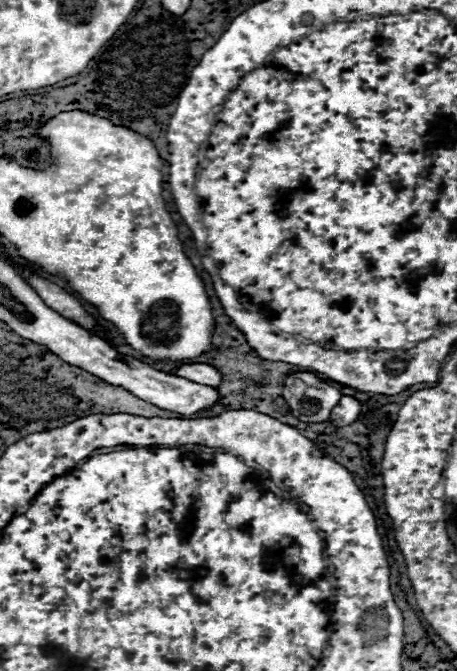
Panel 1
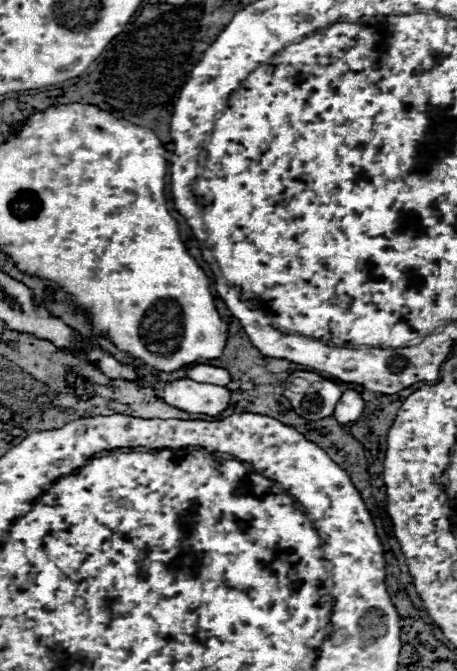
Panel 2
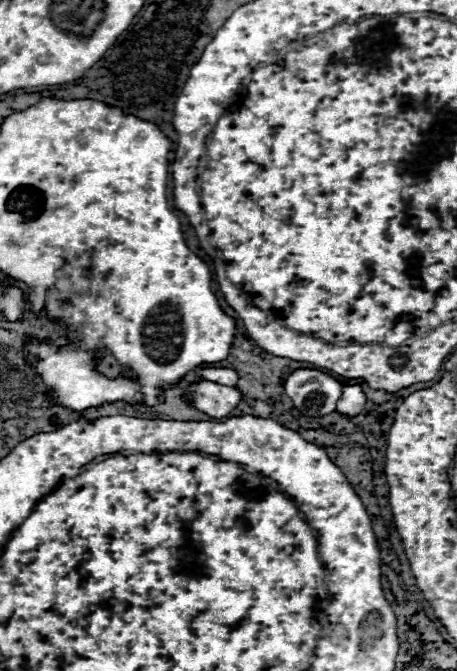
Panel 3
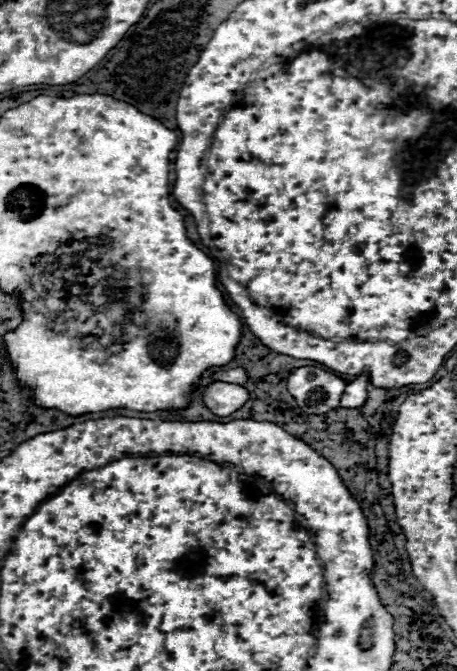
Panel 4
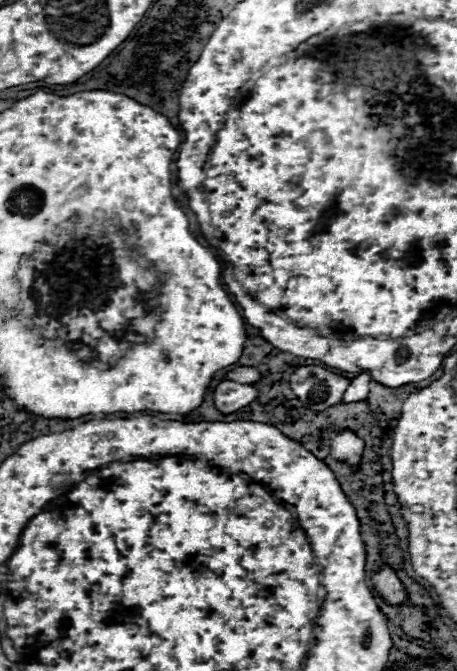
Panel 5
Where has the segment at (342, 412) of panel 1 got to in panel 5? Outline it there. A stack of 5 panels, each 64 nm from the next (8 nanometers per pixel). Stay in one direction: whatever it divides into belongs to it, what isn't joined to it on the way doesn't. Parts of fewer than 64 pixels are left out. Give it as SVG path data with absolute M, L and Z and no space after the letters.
M360 374L360 376L356 376L352 382L350 382L350 386L348 386L348 390L344 392L344 402L346 404L350 404L350 402L360 402L360 400L366 400L366 396L368 396L368 384L370 384L370 376L368 374Z

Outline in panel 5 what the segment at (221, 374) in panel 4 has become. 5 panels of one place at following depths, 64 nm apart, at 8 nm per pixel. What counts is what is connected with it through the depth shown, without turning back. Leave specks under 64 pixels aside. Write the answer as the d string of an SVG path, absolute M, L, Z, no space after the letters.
M240 366L240 368L226 374L226 380L234 380L238 384L254 384L258 378L260 378L258 370L248 368L248 366Z

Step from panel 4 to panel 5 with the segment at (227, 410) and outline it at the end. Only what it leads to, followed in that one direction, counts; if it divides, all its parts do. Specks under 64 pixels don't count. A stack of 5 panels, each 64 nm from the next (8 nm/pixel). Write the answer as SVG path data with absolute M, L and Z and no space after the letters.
M224 380L214 388L212 400L214 400L214 406L222 414L230 414L230 412L244 408L252 400L256 400L256 396L258 392L250 384L236 384L236 382Z

